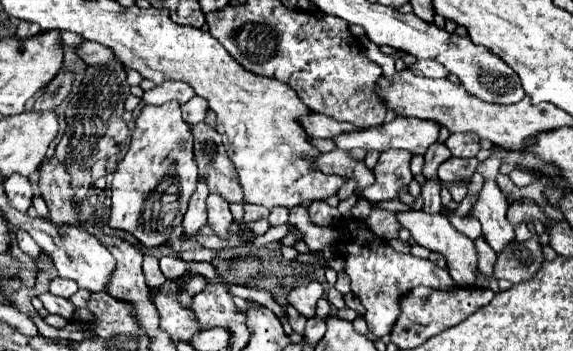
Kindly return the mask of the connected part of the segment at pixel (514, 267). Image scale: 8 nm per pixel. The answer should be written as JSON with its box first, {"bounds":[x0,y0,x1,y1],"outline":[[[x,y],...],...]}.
{"bounds":[494,236,544,282],"outline":[[[532,236],[526,242],[512,240],[506,244],[506,248],[498,254],[494,264],[494,278],[510,280],[510,282],[522,282],[536,274],[538,264],[544,260],[542,246],[538,242],[538,236]]]}

